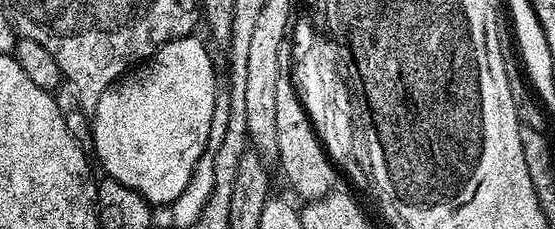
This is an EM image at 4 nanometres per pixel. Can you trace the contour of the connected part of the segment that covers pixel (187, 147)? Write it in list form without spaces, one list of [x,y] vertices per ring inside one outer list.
[[[194,34],[181,36],[164,46],[160,46],[151,54],[149,60],[142,61],[141,64],[131,68],[122,79],[110,84],[108,90],[104,90],[100,94],[100,102],[96,102],[96,110],[92,113],[94,140],[92,152],[93,155],[98,155],[98,160],[102,163],[103,170],[106,171],[103,173],[109,179],[136,190],[152,206],[170,204],[176,198],[180,198],[184,186],[188,186],[188,178],[192,178],[192,170],[196,170],[196,162],[200,162],[200,154],[204,154],[204,150],[208,146],[208,130],[212,130],[212,110],[216,106],[216,98],[220,94],[220,88],[218,88],[218,76],[214,73],[214,60],[210,57],[209,50],[206,49],[207,41],[205,39],[203,39],[204,41],[197,40],[196,37],[197,35]]]

